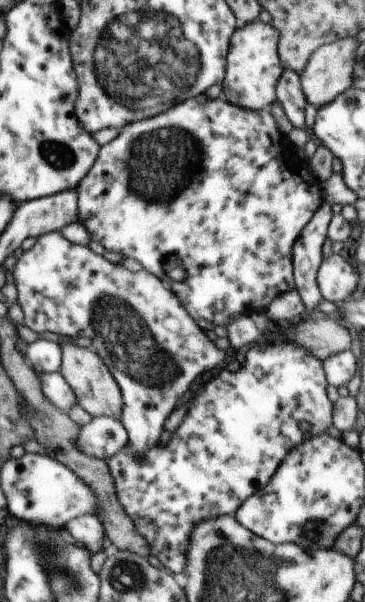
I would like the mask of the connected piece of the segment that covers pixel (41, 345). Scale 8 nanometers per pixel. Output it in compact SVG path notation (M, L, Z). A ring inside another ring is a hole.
M38 339L25 346L25 360L36 373L47 374L61 370L62 348L55 342Z

